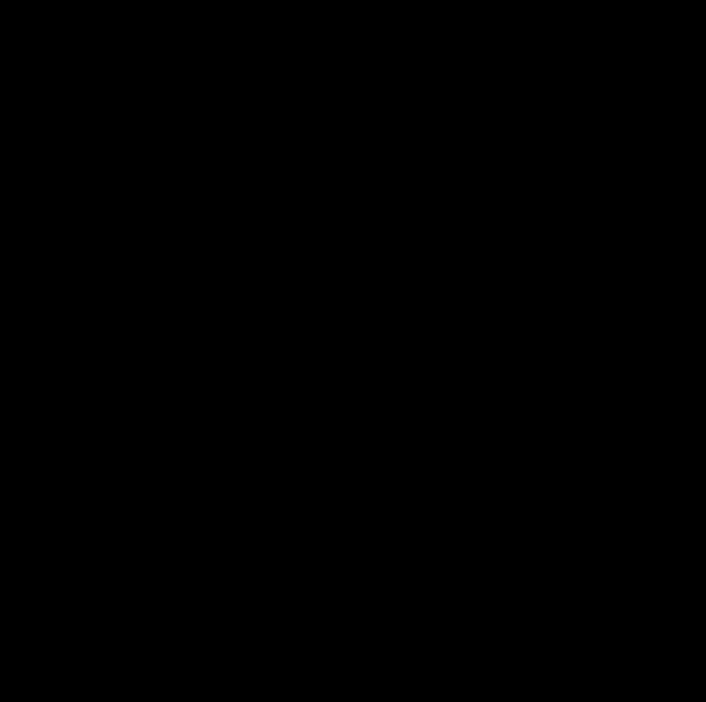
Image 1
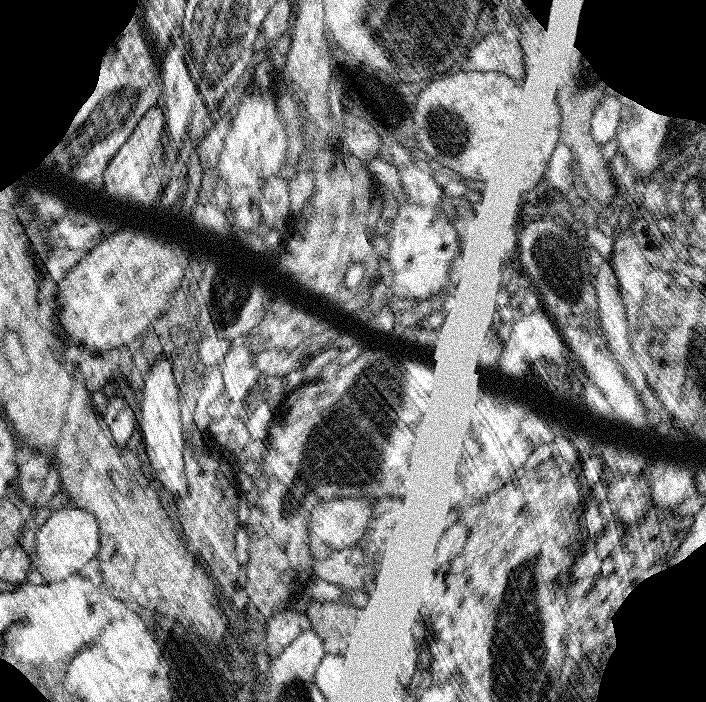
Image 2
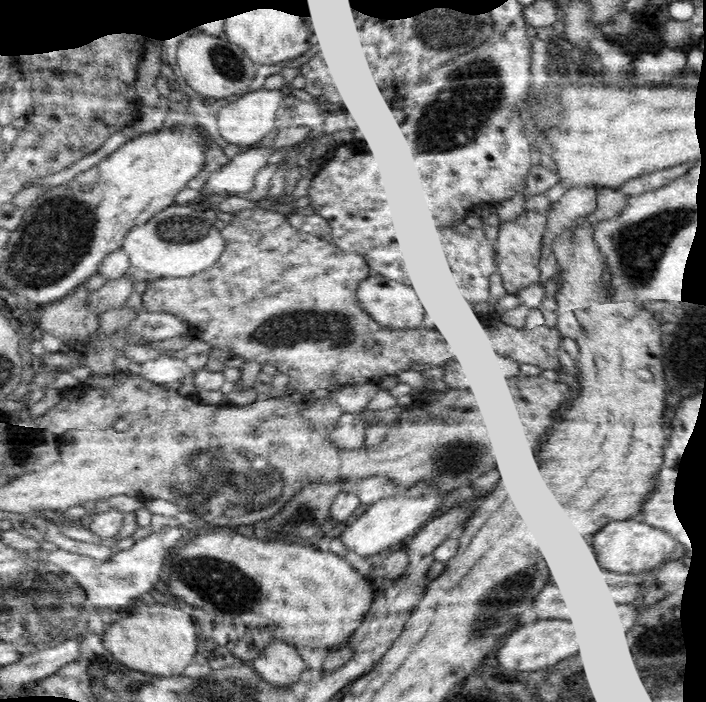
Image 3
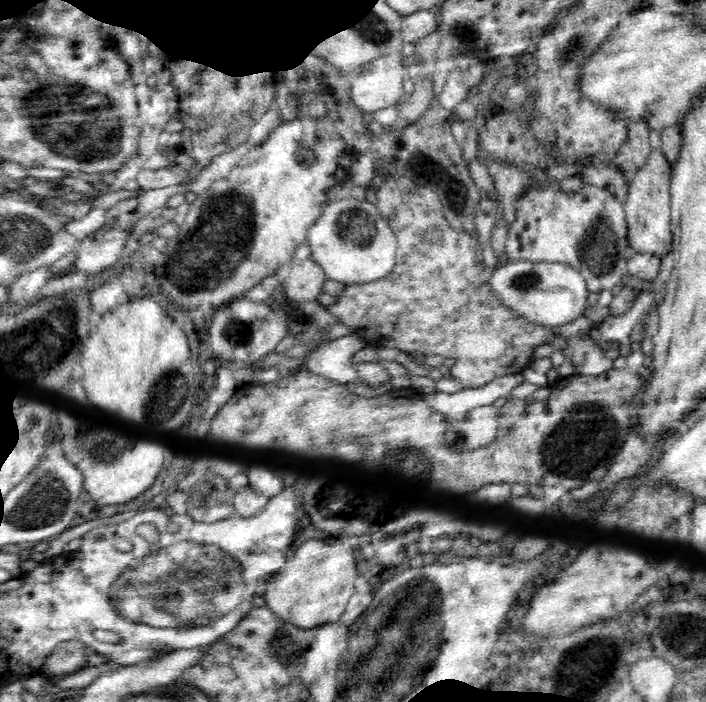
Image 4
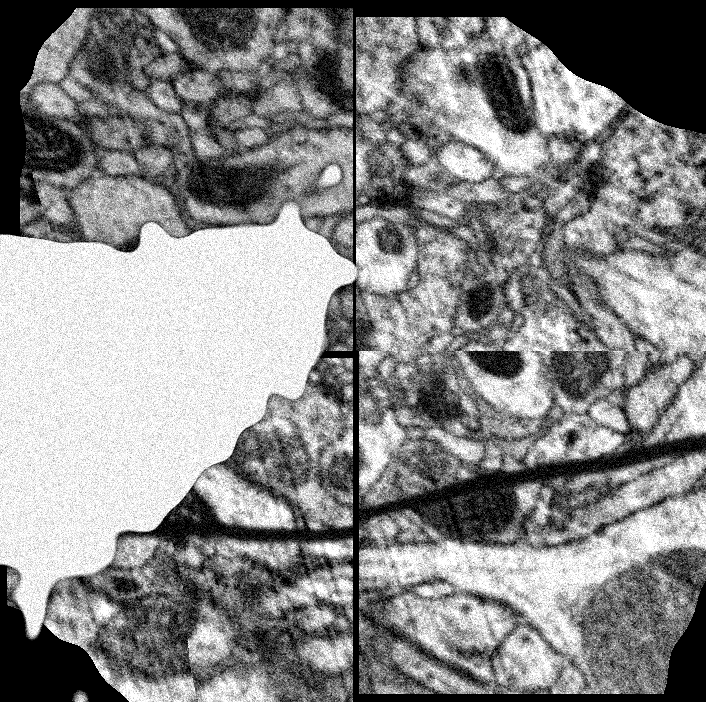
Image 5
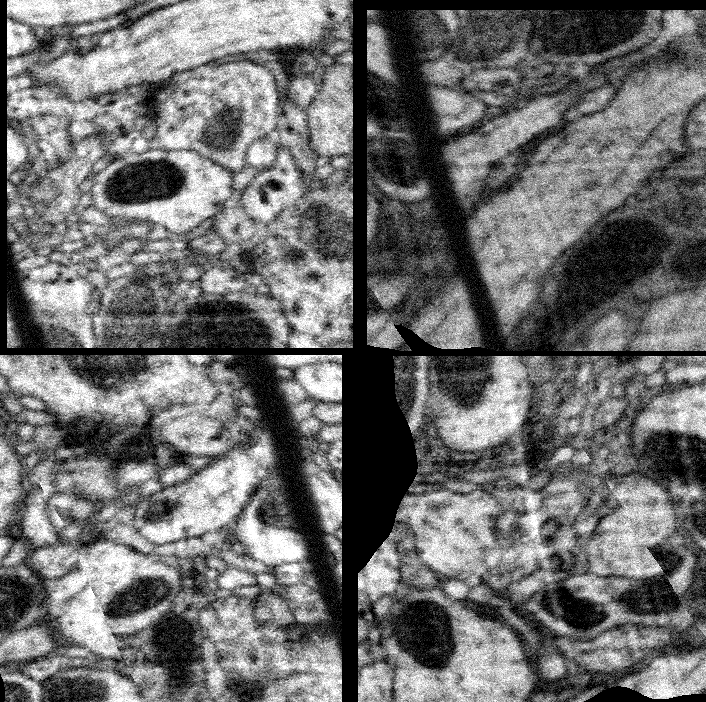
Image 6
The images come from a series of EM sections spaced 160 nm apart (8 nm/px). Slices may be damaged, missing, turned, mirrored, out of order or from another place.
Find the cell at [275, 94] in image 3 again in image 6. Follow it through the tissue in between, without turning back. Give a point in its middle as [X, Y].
[327, 381]

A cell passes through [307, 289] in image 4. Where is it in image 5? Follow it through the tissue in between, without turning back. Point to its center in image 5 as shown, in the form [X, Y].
[348, 235]

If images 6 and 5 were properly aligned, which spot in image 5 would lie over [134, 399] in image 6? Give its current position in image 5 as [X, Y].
[219, 69]

